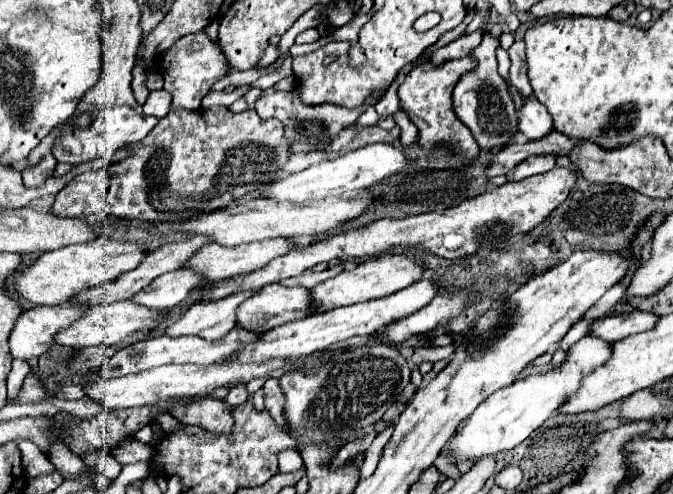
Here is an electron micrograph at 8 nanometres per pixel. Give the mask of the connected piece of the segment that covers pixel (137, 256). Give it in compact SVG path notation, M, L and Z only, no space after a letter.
M99 237L95 241L67 245L67 247L43 253L33 265L25 267L13 279L13 285L15 285L15 291L23 299L31 301L33 305L59 305L83 289L117 279L121 273L135 269L145 255L147 251L143 251L141 245L121 243L109 237Z

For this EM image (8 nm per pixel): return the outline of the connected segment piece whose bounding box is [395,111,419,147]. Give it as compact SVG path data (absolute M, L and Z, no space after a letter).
M399 111L399 113L395 115L395 121L397 121L399 129L401 129L401 143L403 143L403 147L415 145L415 143L417 143L417 137L419 137L419 131L417 131L417 127L407 119L405 111Z

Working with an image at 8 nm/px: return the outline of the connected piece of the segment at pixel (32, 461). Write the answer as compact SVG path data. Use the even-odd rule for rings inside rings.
M19 441L17 443L23 453L23 467L29 477L39 477L39 475L49 475L55 471L55 465L43 457L43 453L31 443L31 441Z

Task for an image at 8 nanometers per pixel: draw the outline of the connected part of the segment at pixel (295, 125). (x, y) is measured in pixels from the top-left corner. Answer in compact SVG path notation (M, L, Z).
M267 89L263 91L261 99L255 103L255 111L261 119L279 119L285 127L285 141L289 145L289 153L297 155L297 153L311 153L311 151L319 151L325 149L323 145L329 145L343 129L357 125L357 117L369 107L375 105L381 97L385 95L385 91L377 91L375 95L371 95L367 99L367 103L359 109L345 109L345 107L331 107L331 105L305 105L293 91L285 93L285 91L275 91L275 89Z

